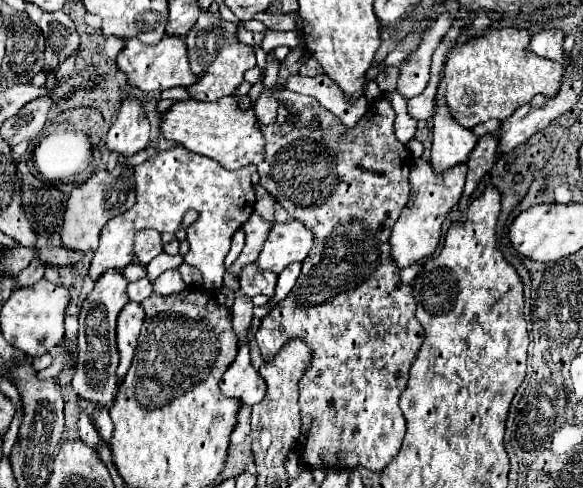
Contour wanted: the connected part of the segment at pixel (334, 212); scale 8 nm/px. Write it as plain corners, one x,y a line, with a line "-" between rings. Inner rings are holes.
275,90
275,98
277,100
283,100
287,106
289,106
289,112
299,112
299,124
297,126
291,126
289,122
283,124
283,126
277,126
277,124
269,124
269,126
261,126
255,122
255,114
253,110
239,110
237,102
239,98
237,96
227,96
225,100
217,100
217,102
205,102
205,104
197,104
195,100
183,100
183,102
175,102
167,112
165,116
161,118
161,134
165,140
171,140
183,148
187,148
189,152
195,152
195,154
203,154
207,158
213,158
217,160
221,166
225,166
227,170
237,170
245,164
255,164
257,166
257,172
261,176
261,186
273,194
273,198
299,222
305,224
305,228
309,228
313,232
313,248
311,252
307,254
307,258
303,260
303,270
301,270
301,276
297,278
297,284
293,286
293,290
287,294
285,300
281,300
279,304
275,304
269,314
261,320
261,326
259,330
255,332
255,338
257,338
257,344
259,344
259,350
261,350
261,356
265,362
273,360
273,356
287,344
291,342
293,338
299,338
303,340
311,350
313,350
313,366
309,366
305,370
305,374
301,376
299,380
299,406
301,406
301,436
295,444
295,452
297,452
297,458
299,462
307,468
307,470
315,470
315,468
337,468
337,470
349,470
349,468
357,468
357,466
363,466
363,468
369,468
373,472
381,472
389,460
393,460
393,456
397,456
399,448
401,448
401,442
403,442
403,436
405,436
405,418
403,418
403,412
399,408
399,396
401,392
405,390
405,384
407,384
407,378
409,378
409,368
419,352
419,346
421,346
421,340
423,340
423,328
419,324
419,320
415,318
415,296
413,296
413,288
403,284
401,278
399,278
399,272
397,268
393,268
393,260
389,260
389,234
391,234
391,228
393,224
397,222
401,210
405,208
405,204
409,202
409,170
411,170
411,154
407,150
405,144
401,144
397,138
395,138
395,132
393,132
393,120
395,120
395,112
391,108
391,102
387,98
379,98
375,102
371,102
369,110
365,112
365,116
353,126
353,128
347,128
343,126
335,116
329,116
329,112
325,112
317,100
309,98
309,96
303,96
303,94
297,94
297,92
289,92
289,90
283,90
283,92
277,92
-
313,112
317,112
317,116
321,116
321,128
317,132
309,132
309,128
305,128
305,120
309,120
309,116
313,116

